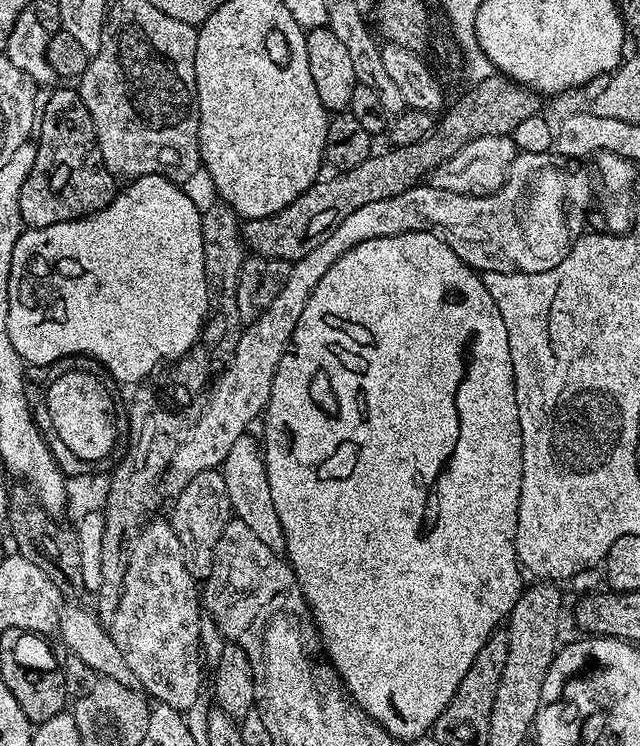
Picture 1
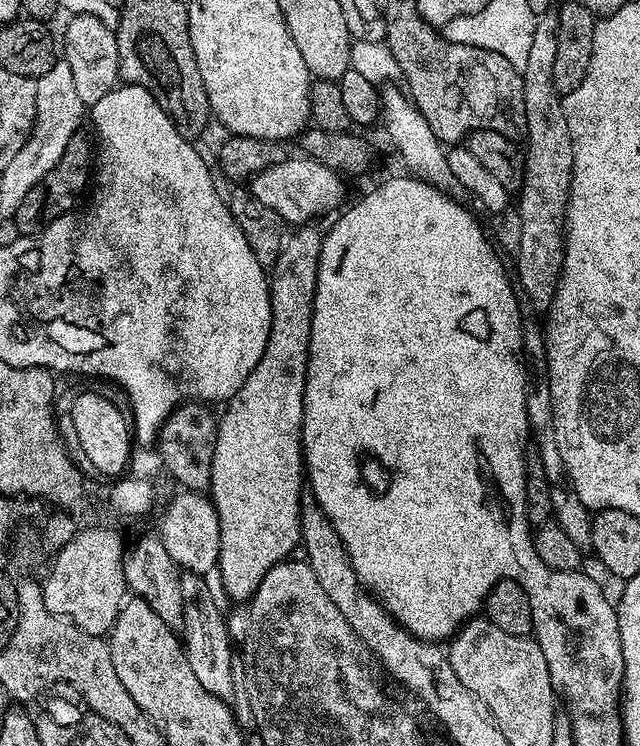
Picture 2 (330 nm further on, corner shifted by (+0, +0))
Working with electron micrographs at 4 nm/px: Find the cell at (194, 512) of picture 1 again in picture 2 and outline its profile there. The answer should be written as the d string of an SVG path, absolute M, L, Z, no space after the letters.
M180 490L180 493L169 502L160 516L158 535L162 546L166 546L166 554L176 563L176 567L184 572L208 574L218 562L220 549L220 527L218 514L211 499L196 490Z

